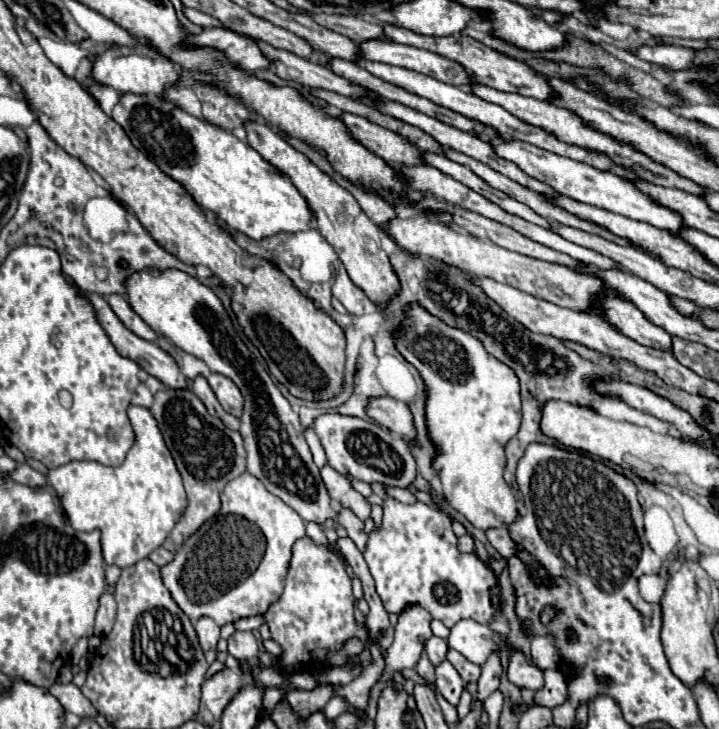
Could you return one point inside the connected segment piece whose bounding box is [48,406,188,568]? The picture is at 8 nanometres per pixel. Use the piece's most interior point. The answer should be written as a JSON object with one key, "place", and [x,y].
{"place":[135,506]}

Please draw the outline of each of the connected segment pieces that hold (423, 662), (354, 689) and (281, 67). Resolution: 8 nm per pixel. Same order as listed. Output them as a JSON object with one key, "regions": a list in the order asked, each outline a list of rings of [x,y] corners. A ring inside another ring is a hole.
{"regions":[[[[422,654],[420,662],[416,664],[416,672],[418,672],[418,674],[432,686],[434,692],[438,692],[438,690],[436,690],[436,672],[434,672],[434,666],[430,664],[430,660],[428,660],[426,654]]],[[[372,644],[370,646],[370,654],[374,658],[372,666],[368,666],[356,680],[352,680],[350,684],[342,686],[340,688],[340,694],[346,696],[346,700],[356,706],[358,710],[366,710],[368,706],[368,694],[370,694],[370,688],[376,684],[376,680],[380,678],[382,674],[382,668],[384,668],[384,658],[382,658],[382,652],[378,648],[378,644]]],[[[254,40],[254,42],[260,48],[260,52],[270,60],[270,66],[274,68],[276,76],[284,80],[290,80],[308,88],[332,90],[332,92],[338,92],[342,96],[352,96],[352,98],[358,98],[360,94],[370,94],[368,90],[354,86],[348,80],[332,74],[332,70],[328,70],[322,64],[314,64],[288,50],[278,50],[264,40]]]]}

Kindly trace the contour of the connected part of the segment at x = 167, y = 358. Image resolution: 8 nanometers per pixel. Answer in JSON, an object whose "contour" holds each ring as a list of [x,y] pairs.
{"contour":[[[84,292],[84,294],[90,298],[90,302],[92,302],[94,310],[96,310],[98,322],[102,324],[102,328],[106,330],[106,334],[108,334],[108,336],[110,336],[110,340],[112,340],[112,344],[116,346],[116,350],[118,350],[122,356],[132,358],[134,362],[138,362],[138,364],[142,366],[142,370],[146,370],[150,376],[158,378],[162,384],[166,384],[166,386],[168,386],[168,388],[172,388],[172,390],[188,388],[188,378],[182,374],[182,370],[180,370],[178,362],[176,362],[168,352],[164,352],[158,344],[148,342],[148,340],[144,340],[144,338],[136,336],[134,332],[130,332],[130,330],[128,330],[128,328],[118,320],[118,316],[112,312],[112,308],[108,306],[108,302],[106,302],[102,296],[98,296],[98,294],[90,294],[90,292]]]}

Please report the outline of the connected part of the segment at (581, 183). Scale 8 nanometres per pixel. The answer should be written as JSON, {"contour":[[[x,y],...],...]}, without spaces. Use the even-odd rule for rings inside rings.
{"contour":[[[494,136],[494,138],[486,138],[486,142],[492,146],[492,150],[496,152],[496,156],[514,162],[522,172],[526,172],[530,178],[536,178],[544,184],[548,184],[550,188],[554,188],[556,192],[570,196],[574,200],[628,216],[632,220],[640,220],[640,222],[648,222],[660,230],[680,230],[680,226],[684,226],[680,222],[680,214],[672,214],[672,210],[656,206],[656,202],[652,202],[652,198],[648,198],[646,194],[640,194],[640,190],[636,190],[628,180],[622,180],[616,174],[610,172],[602,172],[596,170],[584,162],[576,162],[558,154],[552,154],[548,150],[540,150],[538,146],[532,146],[528,142],[516,140],[516,138],[506,138],[506,136]]]}

